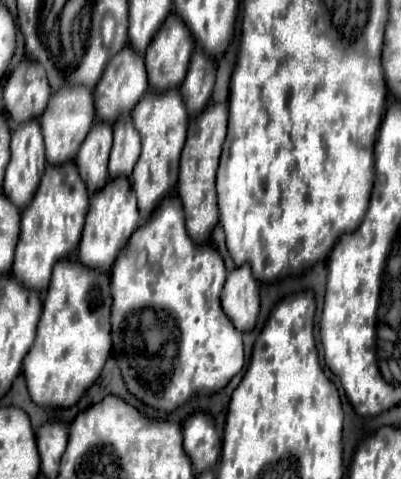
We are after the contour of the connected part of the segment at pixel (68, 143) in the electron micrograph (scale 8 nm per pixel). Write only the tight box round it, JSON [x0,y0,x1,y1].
[39,84,95,164]

